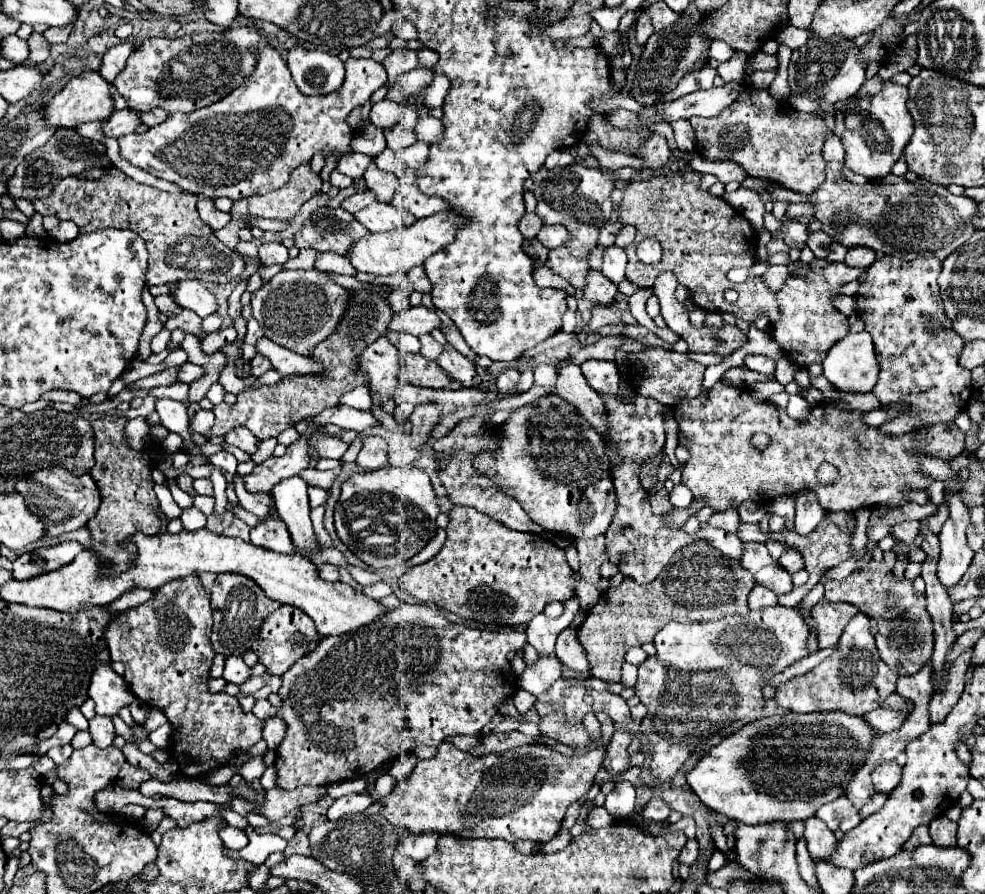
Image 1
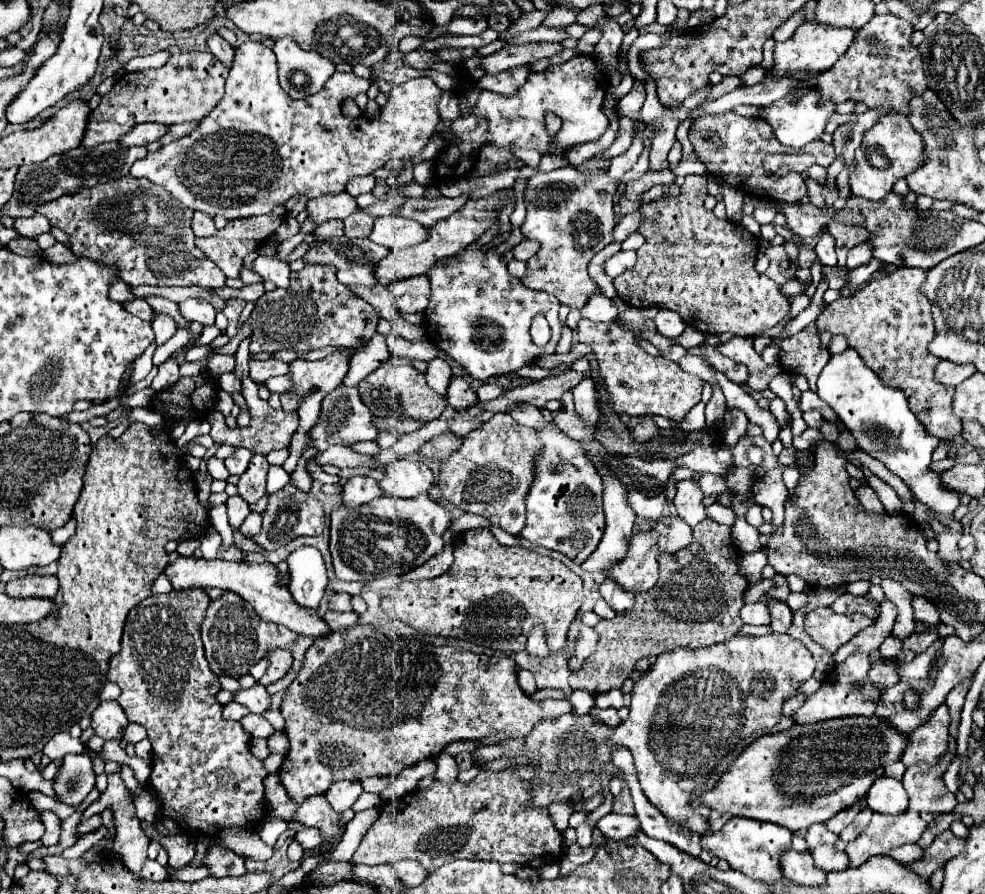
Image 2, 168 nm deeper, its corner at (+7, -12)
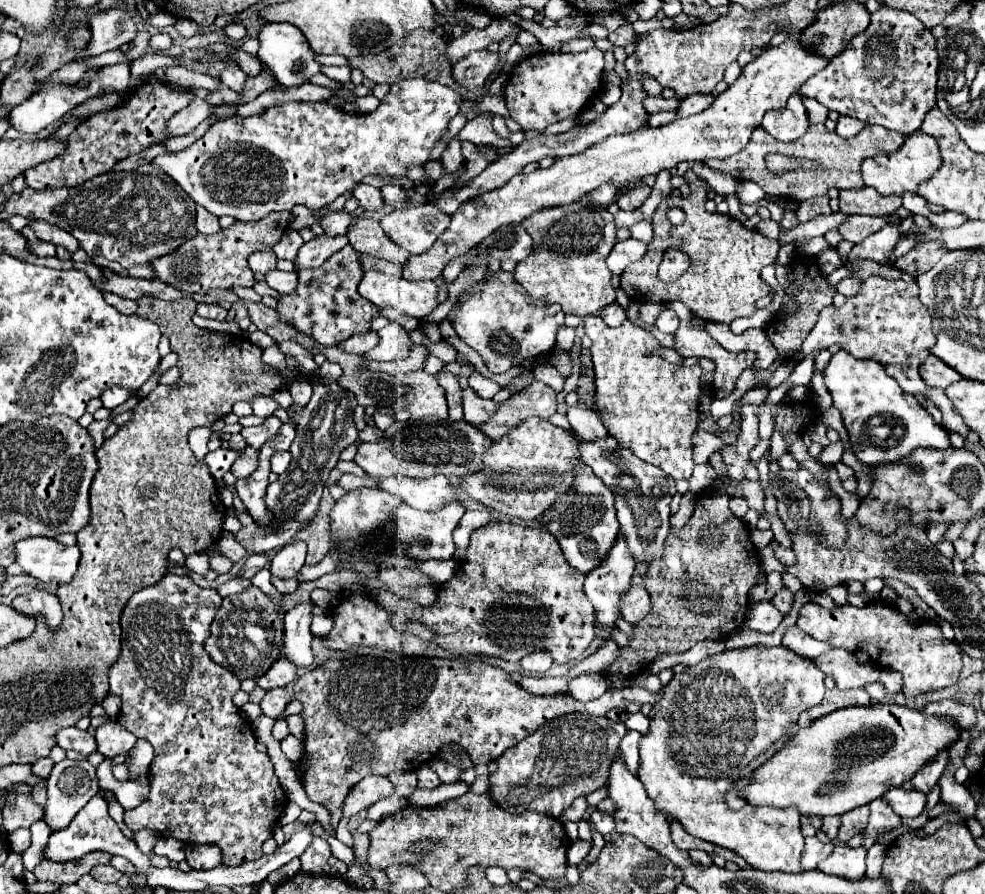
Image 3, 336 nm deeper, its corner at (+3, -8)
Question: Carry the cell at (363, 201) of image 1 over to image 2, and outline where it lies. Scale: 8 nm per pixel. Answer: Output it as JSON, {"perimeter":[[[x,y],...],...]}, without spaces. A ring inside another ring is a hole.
{"perimeter":[[[329,220],[329,222],[323,222],[315,228],[315,238],[321,242],[323,238],[333,238],[333,236],[341,236],[343,234],[343,222],[341,220]]]}

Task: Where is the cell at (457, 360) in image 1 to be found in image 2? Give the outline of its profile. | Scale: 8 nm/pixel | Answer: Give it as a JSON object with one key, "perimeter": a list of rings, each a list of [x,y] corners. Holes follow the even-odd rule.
{"perimeter":[[[453,376],[453,378],[451,378],[445,398],[447,398],[447,402],[449,402],[455,410],[467,408],[467,406],[471,406],[471,404],[477,402],[477,394],[471,390],[469,382],[465,382],[465,380],[459,378],[459,376]]]}

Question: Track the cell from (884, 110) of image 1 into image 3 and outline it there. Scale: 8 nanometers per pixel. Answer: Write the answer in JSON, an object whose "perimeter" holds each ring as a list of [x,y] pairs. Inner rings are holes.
{"perimeter":[[[917,130],[915,134],[905,138],[903,146],[895,154],[877,154],[875,158],[867,158],[861,166],[861,172],[863,172],[865,184],[877,188],[879,194],[901,196],[905,192],[917,194],[919,184],[927,182],[927,178],[931,178],[931,174],[935,174],[935,170],[939,170],[939,166],[941,166],[941,154],[939,154],[939,146],[937,146],[935,138]]]}

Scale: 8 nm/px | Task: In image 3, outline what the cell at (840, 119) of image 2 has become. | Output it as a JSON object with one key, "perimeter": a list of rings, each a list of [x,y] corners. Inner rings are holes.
{"perimeter":[[[803,96],[803,104],[807,106],[807,118],[809,118],[811,124],[821,124],[821,122],[827,120],[829,112],[821,104],[817,104],[813,98],[805,98]]]}

